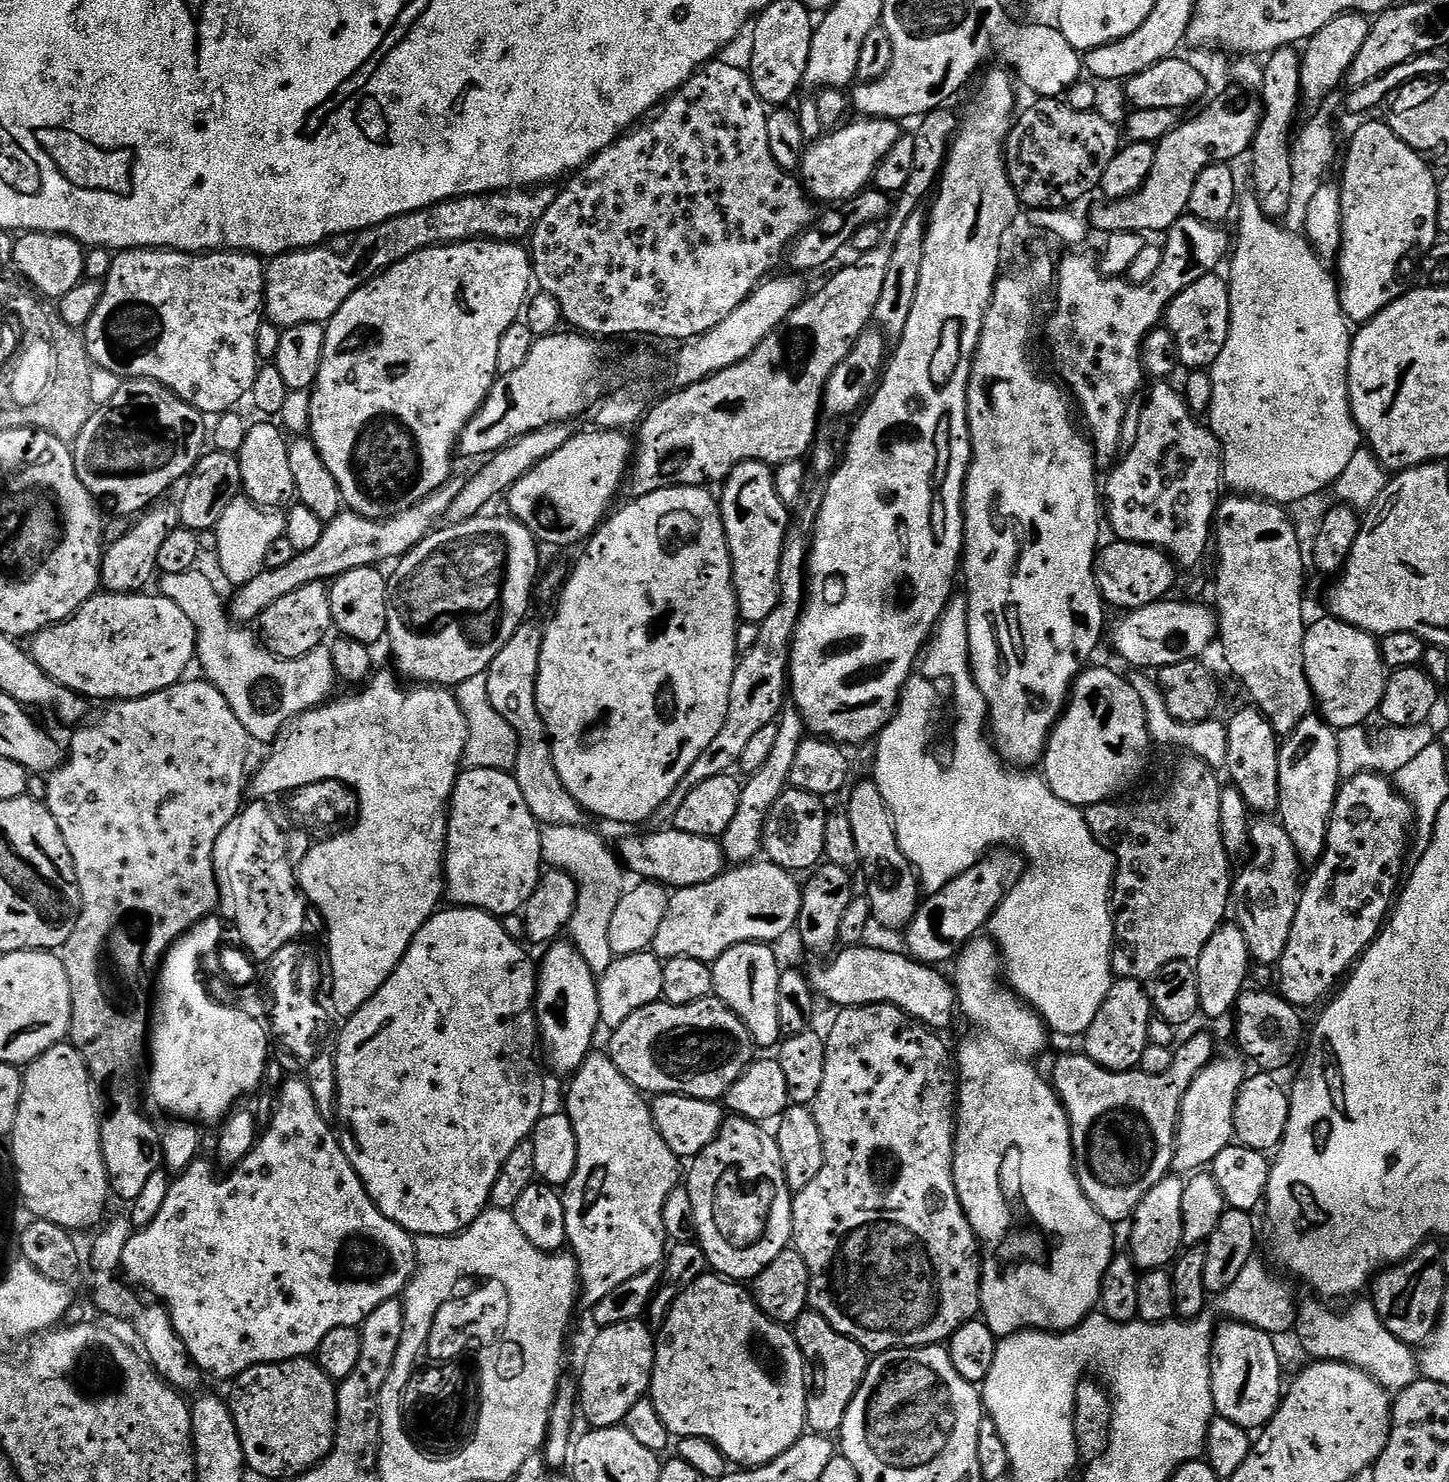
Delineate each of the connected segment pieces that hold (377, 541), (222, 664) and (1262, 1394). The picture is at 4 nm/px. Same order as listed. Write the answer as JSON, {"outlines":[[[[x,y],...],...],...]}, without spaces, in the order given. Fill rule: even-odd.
{"outlines":[[[[448,482],[424,497],[419,503],[405,507],[397,516],[389,520],[371,520],[368,516],[359,516],[356,512],[341,511],[332,521],[325,523],[324,533],[313,549],[296,554],[290,562],[277,568],[259,572],[250,583],[243,585],[240,592],[240,608],[248,616],[259,617],[271,604],[278,602],[286,594],[298,590],[307,584],[328,582],[344,572],[355,568],[371,568],[379,565],[379,560],[395,561],[405,556],[413,546],[419,544],[433,531],[432,523],[451,509],[458,495],[457,485]]],[[[200,571],[163,573],[159,577],[158,592],[178,602],[196,623],[196,660],[198,668],[200,664],[204,671],[201,672],[203,679],[222,690],[253,741],[262,739],[264,732],[276,732],[283,724],[291,725],[333,695],[338,669],[332,664],[331,655],[324,653],[323,656],[323,651],[317,650],[306,656],[281,658],[271,647],[256,644],[254,633],[235,628],[228,621],[211,578]]],[[[1228,1322],[1221,1332],[1219,1329],[1215,1333],[1212,1346],[1212,1393],[1217,1417],[1241,1426],[1263,1426],[1272,1420],[1280,1409],[1280,1401],[1286,1391],[1284,1368],[1280,1365],[1280,1352],[1276,1349],[1275,1342],[1268,1340],[1267,1335],[1269,1336],[1269,1333],[1263,1327],[1253,1326],[1248,1322]]]]}

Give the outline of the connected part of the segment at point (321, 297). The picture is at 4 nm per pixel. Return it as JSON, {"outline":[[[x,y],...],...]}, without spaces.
{"outline":[[[533,186],[531,188],[506,188],[503,192],[483,192],[473,196],[458,196],[454,200],[443,200],[421,212],[411,212],[385,224],[375,224],[359,233],[360,252],[352,248],[349,252],[339,252],[329,246],[314,248],[297,248],[294,252],[283,252],[280,256],[271,257],[267,261],[264,273],[264,302],[266,316],[282,330],[298,324],[319,324],[327,322],[344,311],[346,298],[357,295],[362,285],[373,279],[374,274],[391,269],[401,258],[407,258],[421,252],[429,246],[456,246],[466,240],[510,240],[520,242],[531,237],[532,232],[542,222],[542,214],[550,210],[556,201],[557,189],[552,186]]]}

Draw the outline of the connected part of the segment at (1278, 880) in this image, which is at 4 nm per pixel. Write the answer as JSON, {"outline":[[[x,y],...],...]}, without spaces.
{"outline":[[[1262,820],[1250,830],[1250,844],[1253,844],[1258,860],[1264,866],[1248,868],[1237,875],[1234,888],[1238,896],[1246,898],[1246,908],[1240,918],[1241,931],[1248,940],[1249,951],[1259,963],[1275,965],[1288,945],[1294,918],[1299,904],[1300,881],[1298,882],[1299,856],[1290,842],[1283,825],[1272,820]]]}

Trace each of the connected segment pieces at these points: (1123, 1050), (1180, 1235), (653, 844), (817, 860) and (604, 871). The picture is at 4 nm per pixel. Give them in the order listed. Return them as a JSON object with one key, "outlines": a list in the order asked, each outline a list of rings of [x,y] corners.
{"outlines":[[[[1117,979],[1109,990],[1104,1005],[1098,1010],[1092,1025],[1083,1033],[1083,1055],[1092,1057],[1103,1068],[1109,1068],[1115,1072],[1124,1072],[1128,1069],[1139,1069],[1140,1059],[1144,1051],[1150,1048],[1148,1028],[1154,1019],[1154,1000],[1143,988],[1141,981]]],[[[1169,1174],[1162,1182],[1158,1182],[1158,1186],[1154,1186],[1154,1190],[1150,1190],[1146,1198],[1142,1198],[1140,1205],[1134,1209],[1134,1215],[1131,1217],[1133,1220],[1130,1255],[1141,1269],[1171,1265],[1181,1255],[1185,1247],[1182,1198],[1187,1189],[1183,1175]]],[[[668,826],[665,832],[648,832],[645,836],[630,837],[624,844],[622,860],[629,873],[637,872],[640,878],[663,884],[672,890],[710,882],[718,878],[726,866],[723,846],[717,837],[688,834],[674,826]]],[[[803,790],[785,791],[776,801],[762,842],[763,851],[768,851],[767,859],[771,863],[786,868],[793,874],[800,874],[803,868],[815,869],[825,859],[824,843],[830,812],[829,809],[824,809],[823,802],[825,801],[819,795]]],[[[588,826],[569,827],[555,834],[557,836],[549,835],[546,840],[547,859],[561,860],[563,870],[573,877],[579,887],[576,907],[570,923],[571,943],[575,944],[589,961],[609,959],[612,956],[612,947],[608,941],[608,927],[610,918],[626,888],[625,869],[617,857],[617,861],[612,857],[607,842],[598,833],[591,832]]]]}

